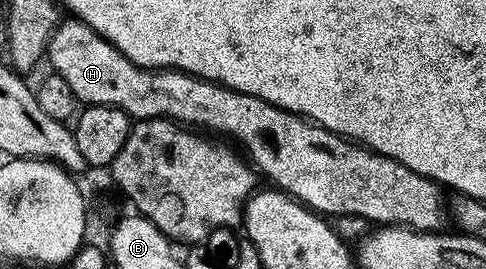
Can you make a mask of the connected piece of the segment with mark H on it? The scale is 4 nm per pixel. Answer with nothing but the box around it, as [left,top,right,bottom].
[47,20,447,233]

